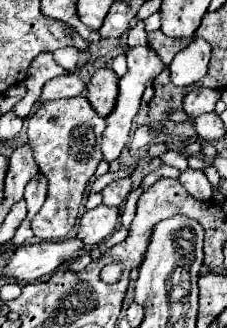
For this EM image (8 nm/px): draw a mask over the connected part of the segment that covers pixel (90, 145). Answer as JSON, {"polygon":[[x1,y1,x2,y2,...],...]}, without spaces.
{"polygon":[[85,95,71,99,43,101,29,115,27,135,33,155,39,163,41,173,49,181,47,201,39,213,31,219,34,236,41,241,63,241,73,229,79,207,83,203,85,187,95,175,97,165,101,163,101,135,105,131,105,119,99,117]]}

